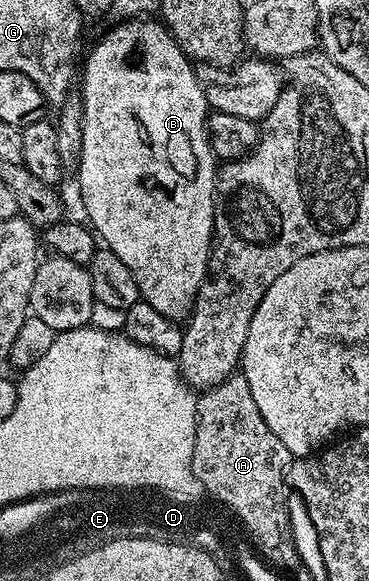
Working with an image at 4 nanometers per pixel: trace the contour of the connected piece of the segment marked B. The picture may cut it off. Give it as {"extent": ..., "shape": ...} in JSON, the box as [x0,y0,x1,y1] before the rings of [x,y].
{"extent":[77,17,217,320],"shape":[[[146,17],[120,21],[117,24],[120,26],[115,26],[112,30],[107,30],[100,36],[99,43],[88,52],[87,59],[83,62],[83,70],[81,66],[81,78],[83,74],[83,90],[81,89],[81,97],[83,99],[83,131],[81,132],[81,140],[83,143],[81,144],[81,160],[79,161],[77,171],[77,177],[79,177],[79,198],[83,201],[84,212],[87,213],[88,219],[86,218],[86,221],[89,223],[92,231],[101,239],[102,245],[106,249],[113,251],[124,262],[125,268],[129,268],[129,272],[133,272],[133,280],[137,280],[140,299],[150,304],[153,308],[157,308],[157,312],[161,312],[161,316],[172,320],[186,320],[191,317],[191,312],[195,308],[195,297],[199,291],[199,285],[207,277],[207,259],[211,257],[211,240],[215,233],[215,179],[217,177],[217,159],[215,153],[211,150],[209,136],[207,135],[209,107],[207,97],[203,91],[203,83],[200,75],[197,73],[197,70],[194,70],[196,67],[193,65],[192,59],[184,54],[183,49],[177,44],[177,40],[171,34],[170,30],[167,29],[166,25],[159,20],[156,20],[156,22],[153,21],[155,20],[148,20]]]}

